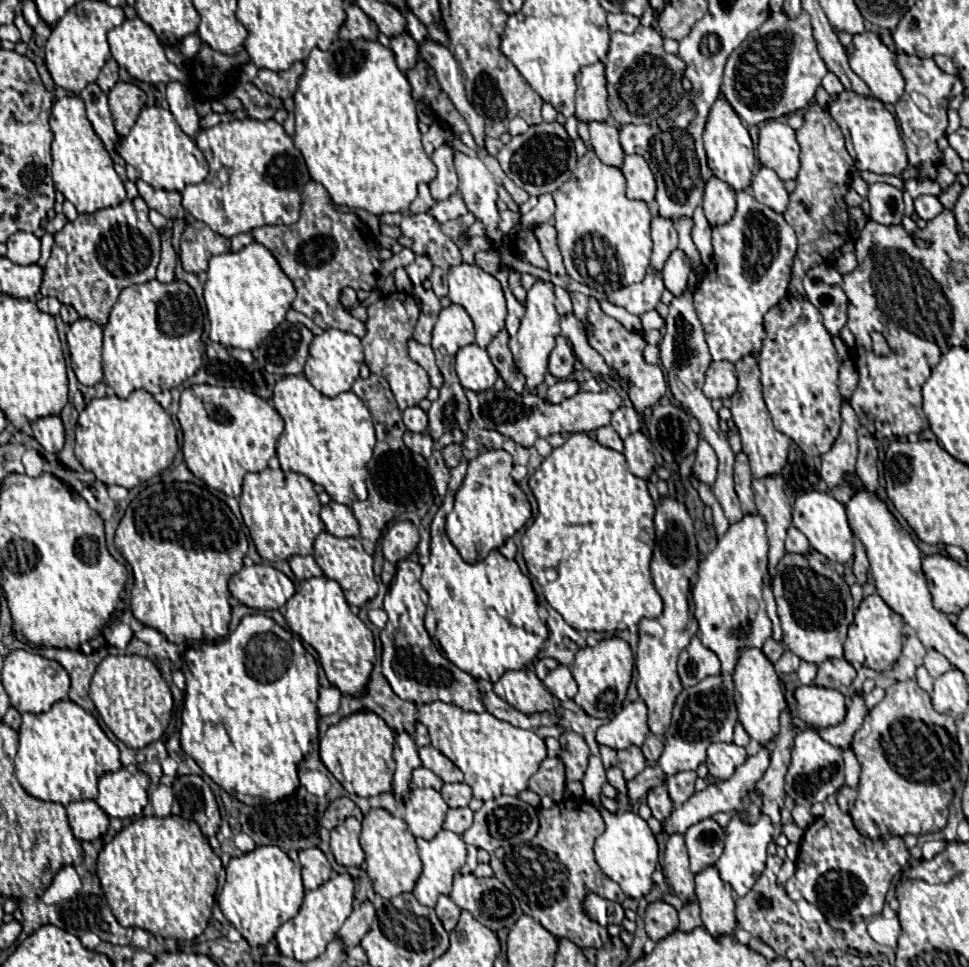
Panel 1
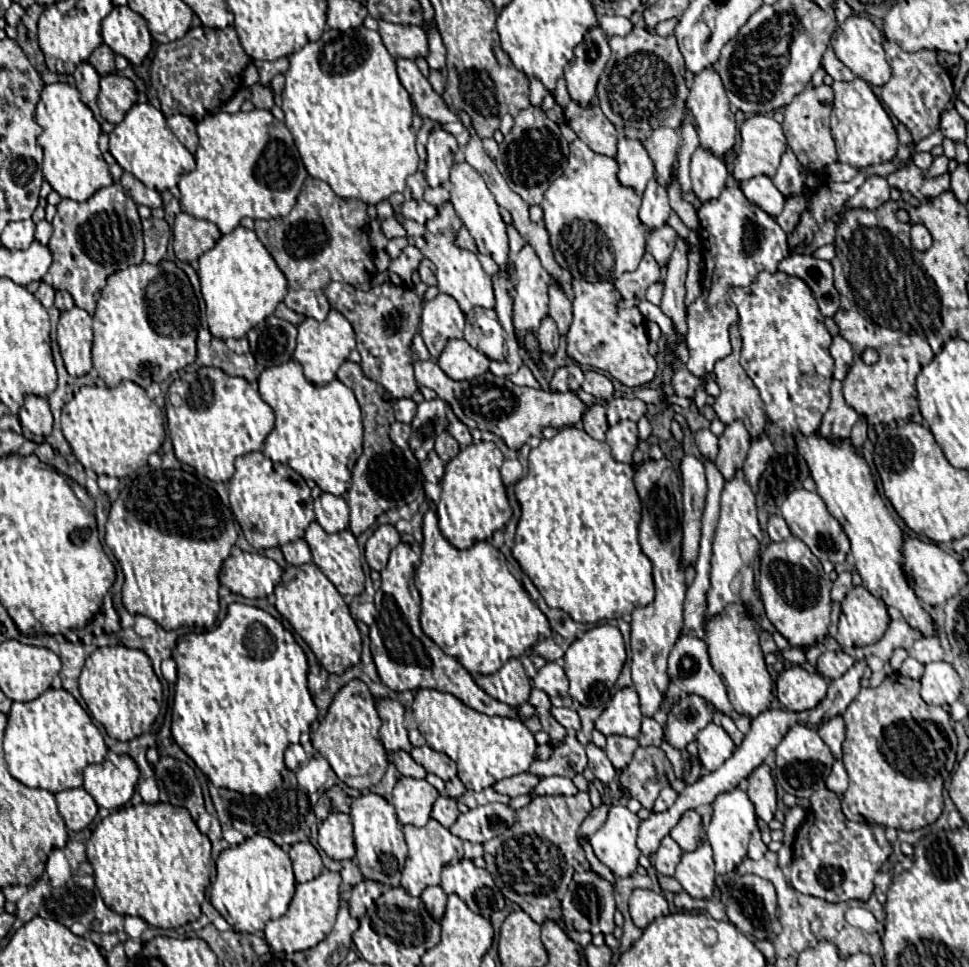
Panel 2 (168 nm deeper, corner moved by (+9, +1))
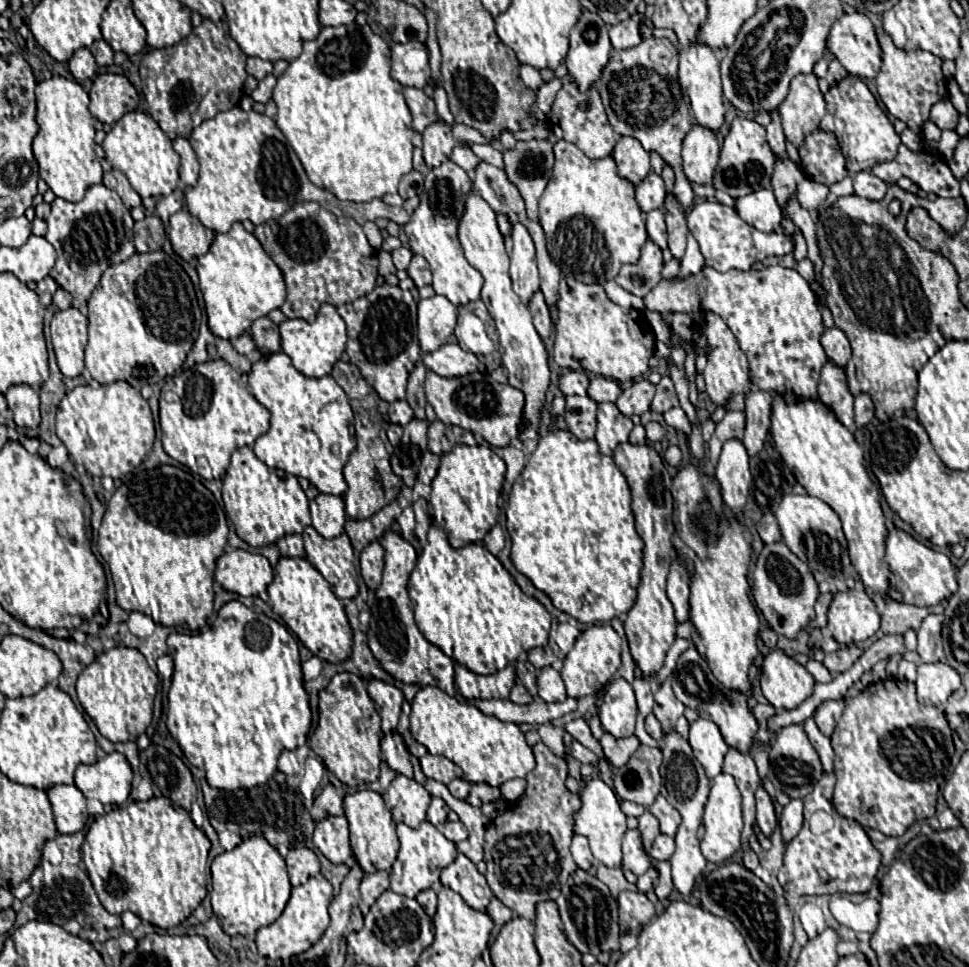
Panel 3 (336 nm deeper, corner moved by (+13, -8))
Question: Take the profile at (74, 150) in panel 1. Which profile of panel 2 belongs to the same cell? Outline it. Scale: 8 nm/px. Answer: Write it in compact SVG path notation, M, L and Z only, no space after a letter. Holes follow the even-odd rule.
M51 83L41 91L41 101L37 103L35 121L41 125L43 133L37 137L37 143L43 147L43 177L51 187L65 199L87 201L99 189L113 185L109 167L97 147L101 127L95 121L91 109L81 103L79 91L67 83Z

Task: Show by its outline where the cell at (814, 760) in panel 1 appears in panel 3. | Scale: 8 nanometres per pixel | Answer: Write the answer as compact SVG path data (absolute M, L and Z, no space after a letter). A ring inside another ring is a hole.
M791 724L777 732L771 752L769 752L769 764L771 764L771 768L769 768L767 778L775 784L777 790L789 794L791 798L801 798L801 796L809 794L815 780L819 780L819 776L823 774L819 754L815 752L815 748L811 748L811 742L807 740L807 734L801 724Z

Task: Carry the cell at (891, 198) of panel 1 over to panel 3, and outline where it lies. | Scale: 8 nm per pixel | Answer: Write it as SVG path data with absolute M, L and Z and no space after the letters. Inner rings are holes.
M867 170L855 174L853 186L855 186L857 196L863 196L863 198L869 198L869 200L881 200L887 192L887 184Z

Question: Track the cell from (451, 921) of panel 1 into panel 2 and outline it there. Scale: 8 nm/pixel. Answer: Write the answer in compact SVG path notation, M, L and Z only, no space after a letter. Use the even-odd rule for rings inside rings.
M427 887L421 895L421 901L425 903L427 911L431 913L433 919L441 921L445 915L445 905L447 905L447 895L443 893L441 887Z

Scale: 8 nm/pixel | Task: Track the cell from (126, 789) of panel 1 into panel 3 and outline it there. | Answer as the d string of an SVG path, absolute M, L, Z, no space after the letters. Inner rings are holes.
M119 752L103 754L93 764L79 764L75 786L101 804L123 804L129 798L133 772L127 758Z

